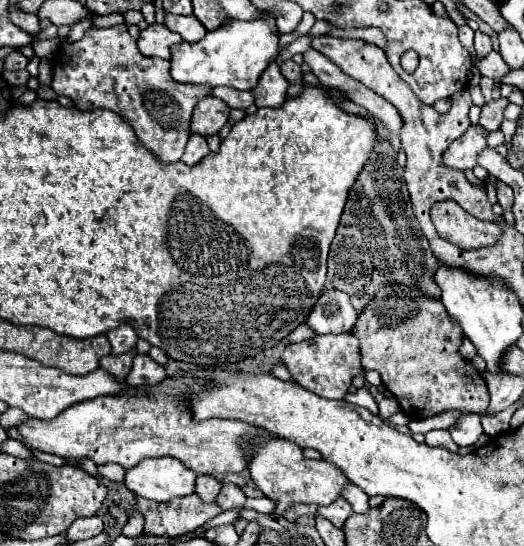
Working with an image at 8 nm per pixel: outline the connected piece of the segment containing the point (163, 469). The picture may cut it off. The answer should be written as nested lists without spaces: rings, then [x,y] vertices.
[[[149,458],[125,474],[125,484],[135,494],[169,502],[175,496],[189,496],[195,492],[197,472],[181,466],[175,458]]]

